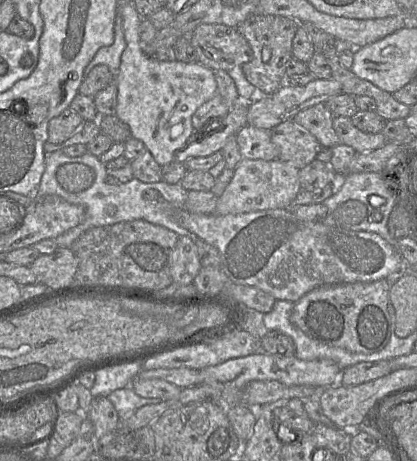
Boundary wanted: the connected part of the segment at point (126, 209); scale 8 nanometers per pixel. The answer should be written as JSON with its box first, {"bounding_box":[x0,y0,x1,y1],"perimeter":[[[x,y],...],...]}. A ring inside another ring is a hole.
{"bounding_box":[35,150,196,248],"perimeter":[[[61,150],[45,153],[45,171],[35,194],[35,202],[41,201],[47,195],[57,195],[85,210],[81,223],[54,239],[58,247],[70,248],[72,243],[88,229],[139,219],[163,226],[178,236],[196,237],[172,220],[172,208],[185,208],[188,191],[180,183],[170,184],[163,180],[144,183],[134,177],[126,183],[111,185],[106,182],[106,176],[106,164],[90,153],[76,157],[67,156]],[[148,189],[157,190],[162,196],[161,199],[145,199],[145,192]]]}

